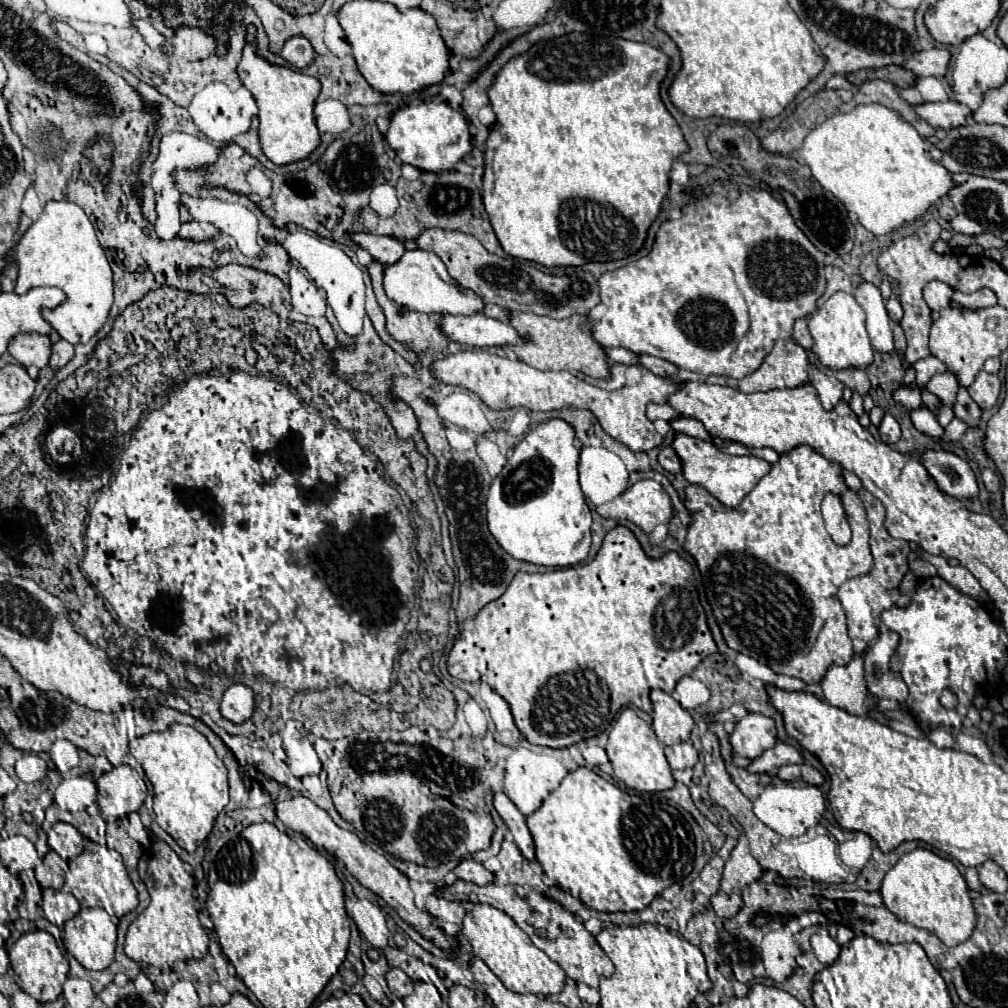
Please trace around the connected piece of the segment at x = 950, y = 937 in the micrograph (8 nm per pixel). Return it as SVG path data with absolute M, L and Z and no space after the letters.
M915 849L899 859L899 863L885 875L881 885L885 907L915 927L935 933L947 947L967 941L975 929L977 917L969 897L965 877L951 859L943 859L931 849Z

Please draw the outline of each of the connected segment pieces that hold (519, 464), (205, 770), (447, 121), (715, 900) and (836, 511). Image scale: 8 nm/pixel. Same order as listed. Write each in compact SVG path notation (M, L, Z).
M549 419L539 423L511 449L507 465L493 479L487 497L489 531L511 557L545 567L571 567L587 559L593 517L579 487L577 463L579 449L575 447L575 429L565 419Z
M181 723L169 725L161 733L147 733L129 743L131 755L141 763L153 785L155 821L177 841L179 847L193 853L211 833L217 815L229 803L227 769L197 729Z
M421 103L417 107L399 109L389 123L387 143L395 149L401 163L419 167L421 171L451 171L457 161L471 153L469 123L457 109L447 103Z
M717 893L711 897L711 905L717 913L717 917L721 919L731 919L739 913L739 909L743 907L743 899L739 895L725 895L725 893Z
M827 493L821 501L821 513L827 533L837 545L847 545L851 540L850 525L846 519L841 498Z

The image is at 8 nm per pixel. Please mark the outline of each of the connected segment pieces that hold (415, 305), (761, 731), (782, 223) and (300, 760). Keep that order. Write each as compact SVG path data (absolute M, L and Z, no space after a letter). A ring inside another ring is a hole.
M407 251L393 267L385 265L385 293L395 303L419 311L419 313L439 313L439 315L475 315L485 309L483 299L471 289L461 287L447 273L445 263L431 251Z
M749 713L735 725L731 733L733 753L749 759L757 759L761 753L775 747L775 743L777 743L775 721L761 713Z
M747 185L737 189L737 201L729 201L723 193L713 193L707 201L686 205L681 219L665 221L660 226L655 247L647 257L601 275L601 303L591 309L589 321L593 323L593 337L605 349L625 347L639 355L661 357L693 373L741 379L757 371L777 339L791 339L795 319L815 311L817 299L825 291L825 253L795 225L783 201L777 201L765 189Z
M287 721L283 729L283 747L287 753L287 765L295 777L319 775L321 761L313 749L313 743L307 739L309 731L299 721Z

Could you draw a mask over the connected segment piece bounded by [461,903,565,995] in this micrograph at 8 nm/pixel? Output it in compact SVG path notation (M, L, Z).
M475 903L463 919L463 935L471 943L473 953L485 961L485 965L501 979L501 983L515 993L535 993L535 995L555 995L565 985L565 971L551 961L541 949L537 949L525 931L503 911L487 905Z

